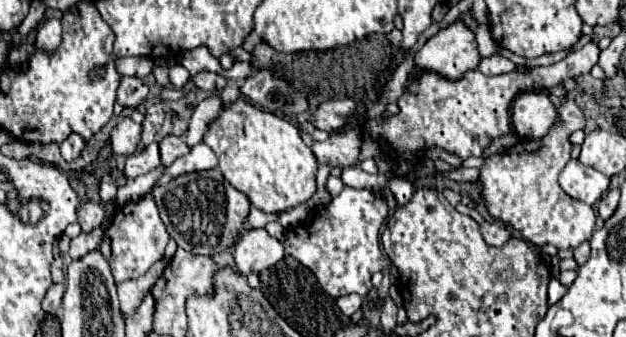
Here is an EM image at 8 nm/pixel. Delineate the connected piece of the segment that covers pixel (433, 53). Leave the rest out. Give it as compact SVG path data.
M453 23L433 35L415 55L413 81L419 71L433 71L449 81L459 81L467 71L479 67L479 53L473 41L473 31L463 23Z

